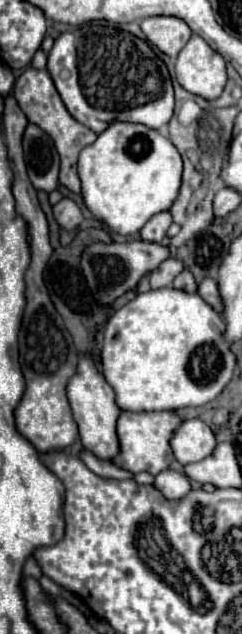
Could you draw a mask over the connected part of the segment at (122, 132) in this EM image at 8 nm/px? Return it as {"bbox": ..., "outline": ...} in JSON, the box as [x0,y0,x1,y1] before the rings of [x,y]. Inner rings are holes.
{"bbox":[79,122,183,236],"outline":[[[113,122],[79,154],[79,178],[85,206],[111,230],[131,236],[149,216],[169,210],[181,186],[183,162],[177,148],[157,130],[143,124]]]}

